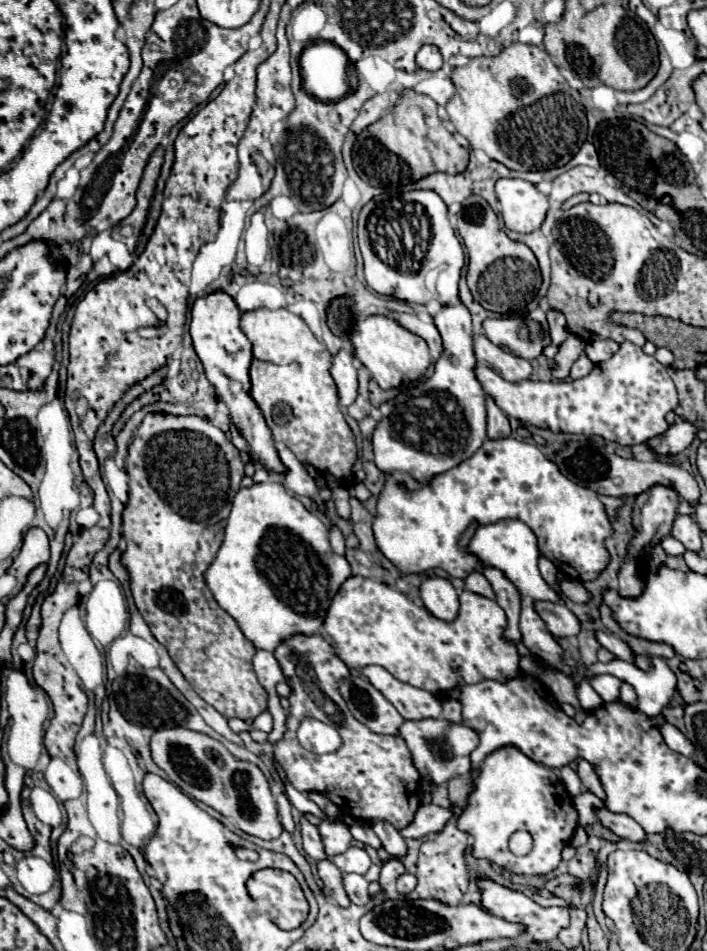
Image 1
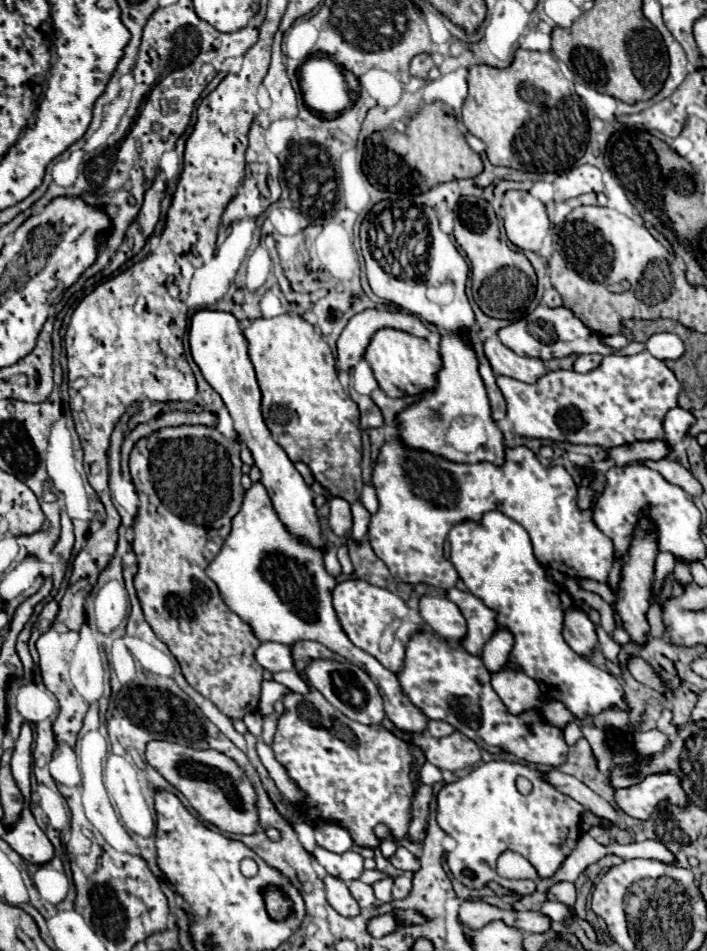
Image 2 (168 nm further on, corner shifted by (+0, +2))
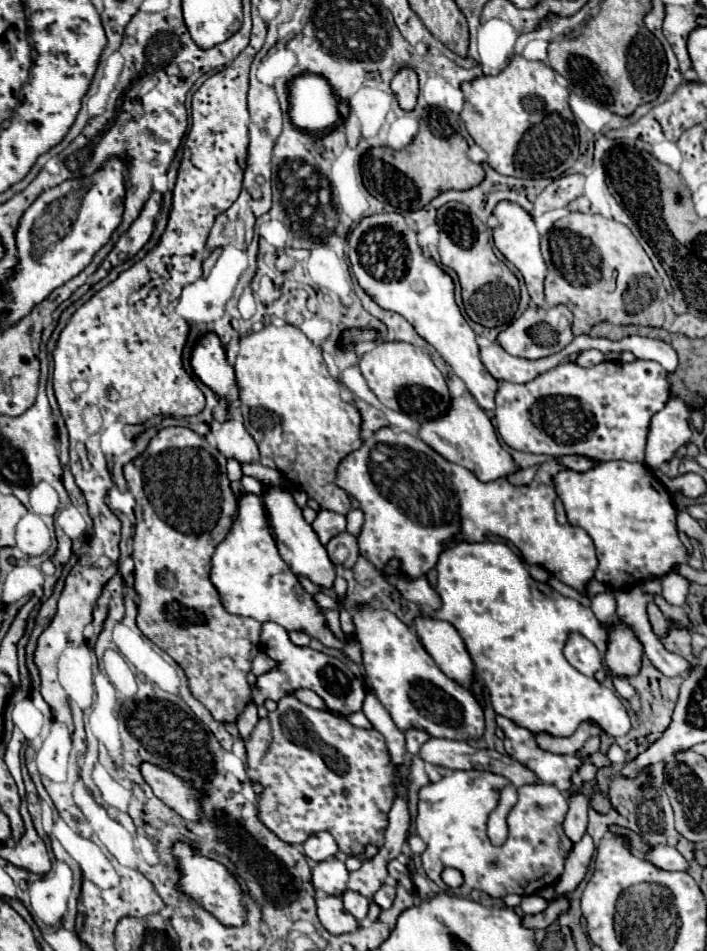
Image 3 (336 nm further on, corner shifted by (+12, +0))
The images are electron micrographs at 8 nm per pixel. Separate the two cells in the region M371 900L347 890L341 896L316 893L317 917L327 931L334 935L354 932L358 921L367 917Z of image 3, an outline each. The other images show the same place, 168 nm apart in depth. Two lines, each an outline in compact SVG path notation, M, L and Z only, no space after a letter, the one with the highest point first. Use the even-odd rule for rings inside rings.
M347 890L341 895L342 902L346 910L354 916L358 921L362 921L367 917L368 906L371 903L369 898L356 893L356 891Z
M316 893L317 917L327 931L334 935L354 932L358 920L343 905L341 896Z

